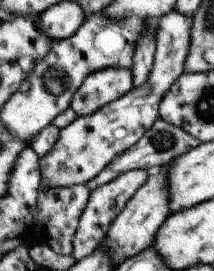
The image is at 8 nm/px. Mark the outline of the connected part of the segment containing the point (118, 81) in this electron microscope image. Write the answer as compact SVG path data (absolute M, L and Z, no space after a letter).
M106 68L88 74L72 94L70 107L77 116L88 116L133 89L131 71Z

